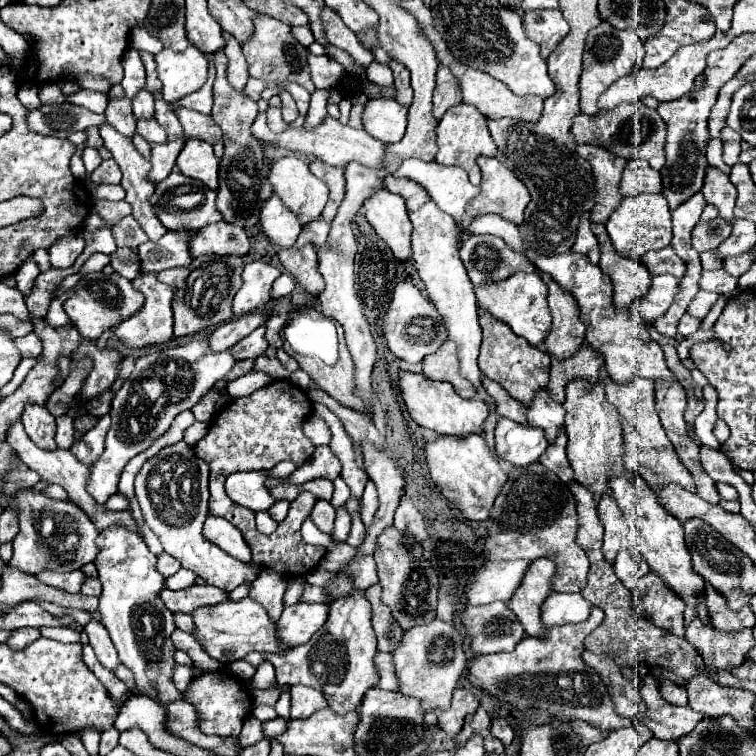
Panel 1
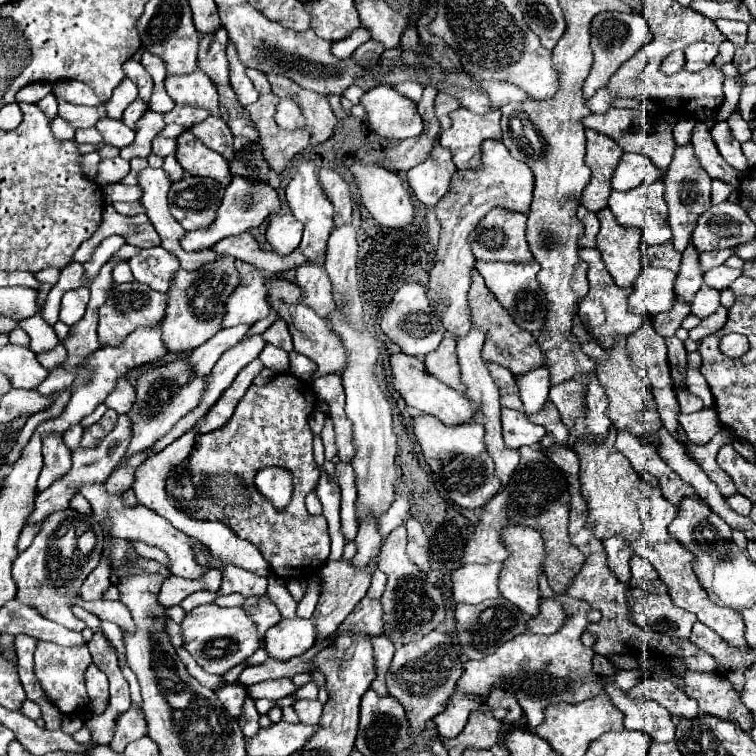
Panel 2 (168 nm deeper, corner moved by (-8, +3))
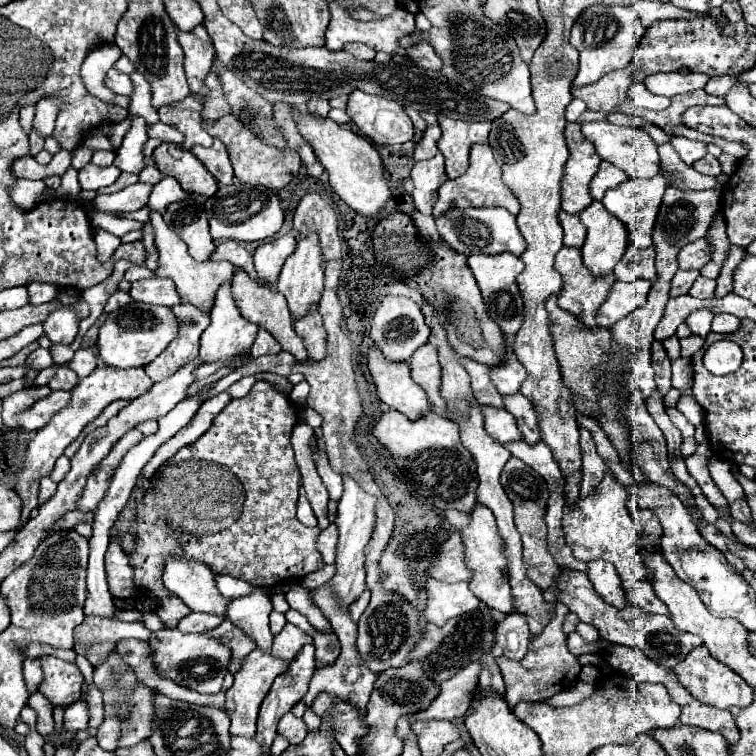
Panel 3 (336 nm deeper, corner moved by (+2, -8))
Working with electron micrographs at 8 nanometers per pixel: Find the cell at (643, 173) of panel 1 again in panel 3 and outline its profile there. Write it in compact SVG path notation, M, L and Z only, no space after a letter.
M602 161L602 163L600 163L600 171L596 173L596 177L594 177L592 183L590 183L592 197L594 197L596 201L602 201L602 197L604 197L604 193L606 193L608 189L618 187L618 185L624 183L626 179L628 179L628 175L626 175L622 169L618 169L616 165L612 165L612 163L608 163L608 161Z

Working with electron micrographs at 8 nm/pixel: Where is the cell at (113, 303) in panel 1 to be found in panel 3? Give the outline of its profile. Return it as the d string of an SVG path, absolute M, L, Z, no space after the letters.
M130 301L128 305L112 311L106 315L106 319L100 325L98 331L98 355L106 365L128 369L128 367L140 367L148 365L168 343L176 337L178 323L170 311L170 307L160 305L148 305L140 301Z

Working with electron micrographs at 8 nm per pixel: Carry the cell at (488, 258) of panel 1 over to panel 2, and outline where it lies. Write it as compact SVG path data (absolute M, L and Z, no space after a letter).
M492 208L480 222L478 228L474 228L474 240L470 242L472 254L478 260L500 260L500 262L532 262L532 252L528 248L528 242L524 238L526 232L526 214L522 212L510 212L506 208Z

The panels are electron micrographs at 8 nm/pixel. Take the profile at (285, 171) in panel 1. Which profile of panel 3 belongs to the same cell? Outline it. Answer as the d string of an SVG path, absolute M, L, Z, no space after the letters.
M312 231L308 235L298 235L296 251L286 259L276 287L286 297L292 317L302 315L308 309L308 303L318 303L320 291L324 287L324 257L322 257L322 249L320 249L316 231Z

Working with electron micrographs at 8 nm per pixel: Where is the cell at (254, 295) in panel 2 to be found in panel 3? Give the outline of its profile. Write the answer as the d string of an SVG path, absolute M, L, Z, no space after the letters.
M224 283L218 289L210 317L212 323L200 339L200 355L208 355L208 361L212 363L250 351L258 333L258 325L246 321L238 311L230 283Z

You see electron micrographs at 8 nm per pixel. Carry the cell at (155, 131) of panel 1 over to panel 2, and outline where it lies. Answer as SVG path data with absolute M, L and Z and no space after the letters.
M156 136L154 144L152 144L152 152L154 152L156 156L160 156L160 158L166 158L166 156L170 156L170 154L176 152L176 140Z

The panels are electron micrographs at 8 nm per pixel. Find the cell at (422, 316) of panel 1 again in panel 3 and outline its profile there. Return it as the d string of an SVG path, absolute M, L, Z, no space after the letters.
M388 295L382 299L378 311L374 313L372 319L372 329L370 329L370 337L374 341L376 347L380 347L380 351L390 359L390 361L410 361L412 353L428 343L430 337L430 329L424 323L424 315L420 311L420 307L408 299L408 297L398 297L398 295Z

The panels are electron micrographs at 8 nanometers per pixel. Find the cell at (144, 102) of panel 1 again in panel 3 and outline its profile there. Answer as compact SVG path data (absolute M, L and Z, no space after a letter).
M136 117L132 121L132 127L128 129L128 133L124 135L124 141L120 145L120 149L116 151L116 159L114 165L120 171L128 171L128 173L140 173L144 169L144 143L148 141L148 133L146 133L146 121Z

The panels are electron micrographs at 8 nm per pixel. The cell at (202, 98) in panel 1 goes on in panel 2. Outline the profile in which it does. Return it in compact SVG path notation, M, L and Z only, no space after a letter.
M176 106L172 112L164 114L164 122L166 124L180 124L186 130L190 130L194 124L200 124L202 120L206 120L210 114L202 108L192 108L192 106Z

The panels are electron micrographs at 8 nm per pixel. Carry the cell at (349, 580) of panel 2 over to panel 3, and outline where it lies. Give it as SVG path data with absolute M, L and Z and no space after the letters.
M306 643L290 661L290 669L284 675L276 677L272 689L260 705L258 731L254 737L258 743L266 743L266 747L272 745L280 717L286 715L292 709L292 705L296 705L304 697L304 691L308 691L310 677L316 671L314 651L314 643Z

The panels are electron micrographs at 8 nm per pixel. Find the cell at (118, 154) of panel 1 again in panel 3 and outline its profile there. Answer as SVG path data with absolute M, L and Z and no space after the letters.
M150 211L150 223L152 223L152 229L154 229L154 241L156 241L156 249L158 249L158 269L156 269L156 275L170 277L174 281L176 291L178 291L182 301L188 301L194 307L200 307L202 311L212 307L220 283L230 281L232 275L234 275L232 263L228 263L228 261L220 261L220 263L202 261L200 263L200 261L196 261L196 259L192 259L188 255L186 243L164 223L160 213Z

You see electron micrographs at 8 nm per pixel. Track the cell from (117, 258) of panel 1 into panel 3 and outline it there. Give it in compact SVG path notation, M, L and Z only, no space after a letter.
M158 275L134 281L130 285L130 297L136 301L142 301L142 303L166 305L166 307L180 303L180 295L176 293L172 279L158 277Z

